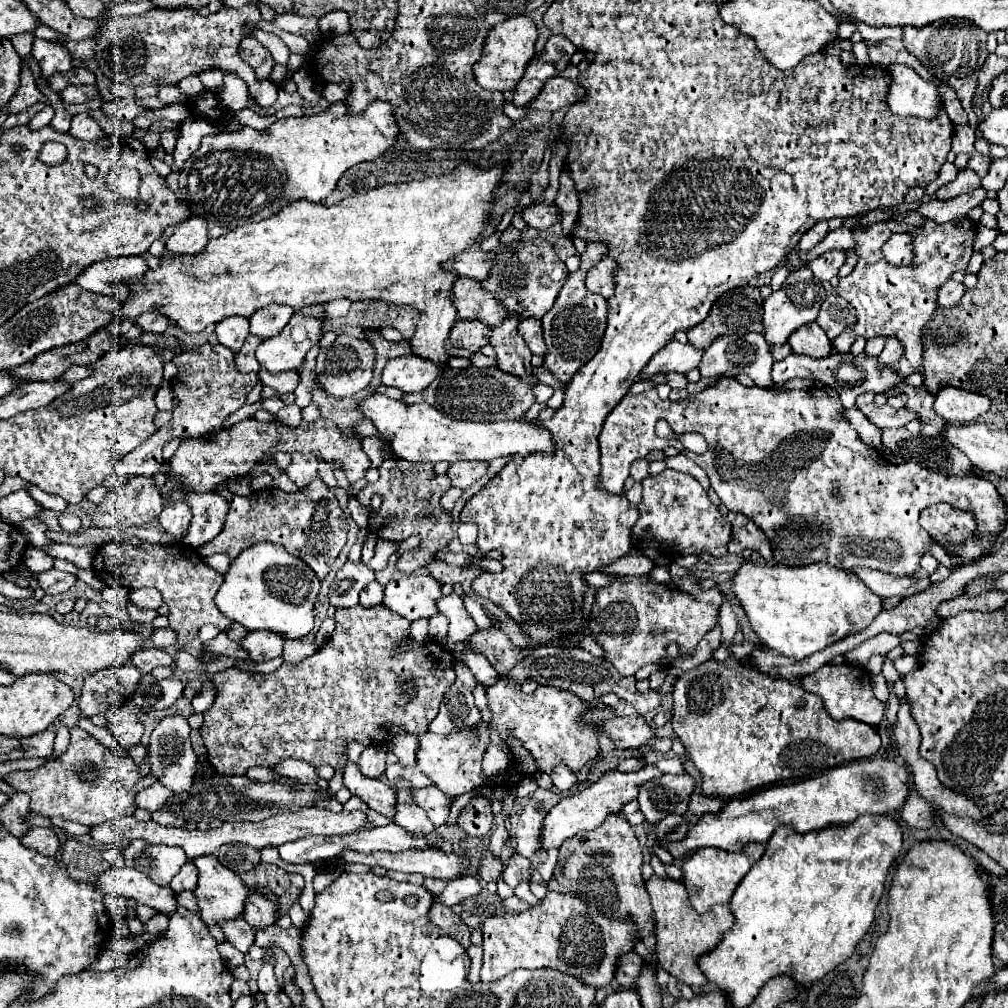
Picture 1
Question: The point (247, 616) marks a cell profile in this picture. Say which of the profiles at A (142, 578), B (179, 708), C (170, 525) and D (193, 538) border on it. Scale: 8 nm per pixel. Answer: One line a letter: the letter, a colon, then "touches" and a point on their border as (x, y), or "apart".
A: touches (216, 604)
B: apart
C: apart
D: apart

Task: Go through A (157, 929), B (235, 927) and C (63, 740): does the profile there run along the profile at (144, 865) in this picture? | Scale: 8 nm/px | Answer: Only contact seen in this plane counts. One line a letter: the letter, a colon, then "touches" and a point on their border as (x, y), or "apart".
A: apart
B: apart
C: apart

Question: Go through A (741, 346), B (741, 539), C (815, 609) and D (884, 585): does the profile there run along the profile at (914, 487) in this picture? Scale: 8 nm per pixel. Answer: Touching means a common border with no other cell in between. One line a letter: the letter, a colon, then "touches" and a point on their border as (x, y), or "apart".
A: touches (763, 387)
B: touches (759, 528)
C: touches (811, 563)
D: touches (882, 571)

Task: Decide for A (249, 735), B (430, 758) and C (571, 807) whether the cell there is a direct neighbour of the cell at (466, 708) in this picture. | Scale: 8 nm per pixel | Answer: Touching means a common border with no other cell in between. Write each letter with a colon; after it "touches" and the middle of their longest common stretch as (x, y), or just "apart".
A: touches (443, 694)
B: touches (456, 729)
C: apart

